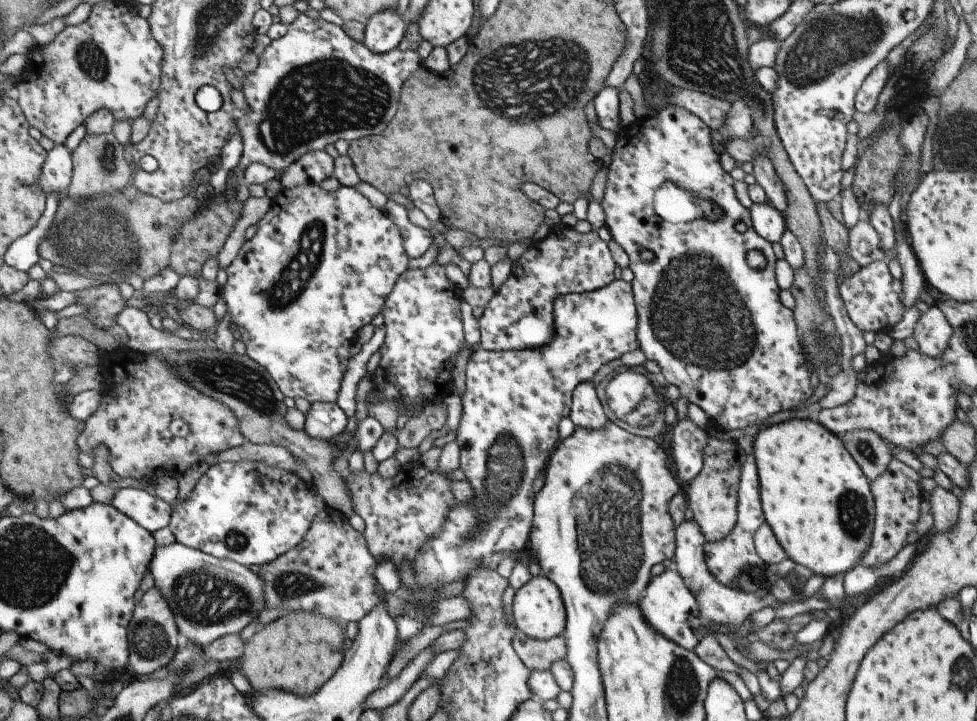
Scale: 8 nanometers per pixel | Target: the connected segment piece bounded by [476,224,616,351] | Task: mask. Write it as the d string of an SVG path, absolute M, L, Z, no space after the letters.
M558 224L543 240L527 245L519 260L511 261L509 276L493 293L478 319L479 346L489 350L541 348L553 336L553 303L559 295L586 293L607 286L615 276L615 263L606 242L596 232L575 232L574 227Z

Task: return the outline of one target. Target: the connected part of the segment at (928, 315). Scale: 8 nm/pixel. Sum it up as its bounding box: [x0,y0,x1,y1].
[912,305,951,358]

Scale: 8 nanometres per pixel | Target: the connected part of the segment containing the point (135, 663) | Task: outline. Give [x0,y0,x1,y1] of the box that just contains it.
[127,587,178,678]

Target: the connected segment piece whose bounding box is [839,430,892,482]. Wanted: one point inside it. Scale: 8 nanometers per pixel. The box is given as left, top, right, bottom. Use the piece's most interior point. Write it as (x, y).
(870, 451)

